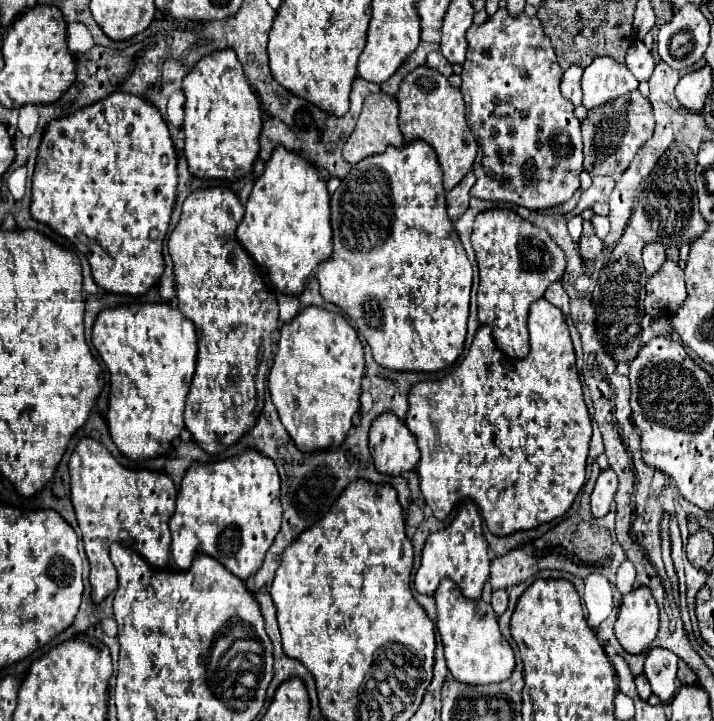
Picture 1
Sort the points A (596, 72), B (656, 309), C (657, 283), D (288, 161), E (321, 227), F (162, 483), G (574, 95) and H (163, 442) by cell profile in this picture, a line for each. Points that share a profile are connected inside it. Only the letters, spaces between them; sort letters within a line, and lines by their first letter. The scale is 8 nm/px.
A
B C
D E
F
G
H

